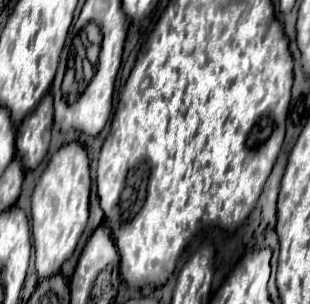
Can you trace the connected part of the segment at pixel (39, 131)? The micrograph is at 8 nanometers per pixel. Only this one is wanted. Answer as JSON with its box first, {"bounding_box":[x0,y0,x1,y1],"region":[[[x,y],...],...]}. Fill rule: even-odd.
{"bounding_box":[16,94,52,170],"region":[[[46,94],[36,110],[24,118],[16,134],[16,150],[26,170],[36,170],[50,148],[52,128],[52,96]]]}

